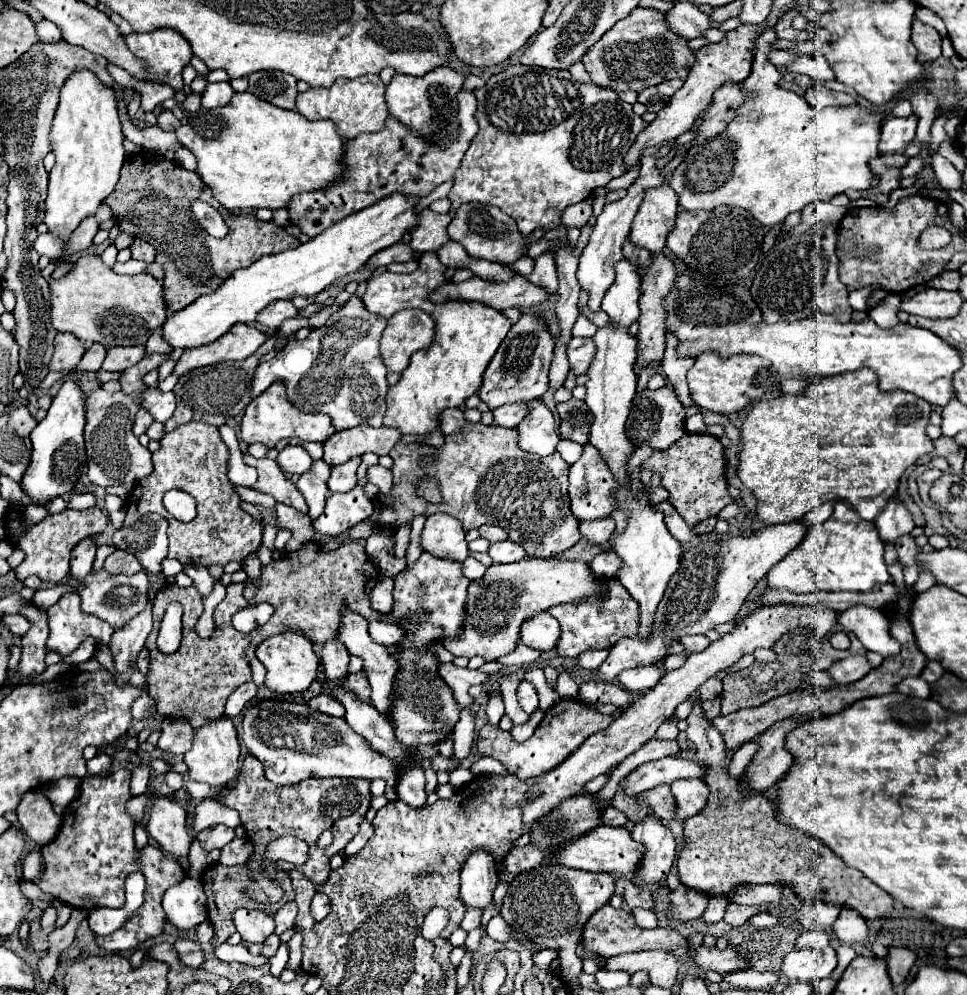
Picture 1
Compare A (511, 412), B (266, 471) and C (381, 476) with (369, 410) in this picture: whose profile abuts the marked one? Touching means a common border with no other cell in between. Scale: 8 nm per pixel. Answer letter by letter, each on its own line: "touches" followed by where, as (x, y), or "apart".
A: apart
B: apart
C: apart

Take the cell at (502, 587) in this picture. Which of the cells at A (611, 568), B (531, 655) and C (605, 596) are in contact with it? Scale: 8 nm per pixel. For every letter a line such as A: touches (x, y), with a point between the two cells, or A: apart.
A: touches (593, 574)
B: touches (506, 654)
C: touches (578, 599)

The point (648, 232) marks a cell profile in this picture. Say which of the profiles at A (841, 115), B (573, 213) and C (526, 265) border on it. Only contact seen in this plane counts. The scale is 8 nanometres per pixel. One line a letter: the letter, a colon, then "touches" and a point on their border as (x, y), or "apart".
A: touches (674, 193)
B: apart
C: apart

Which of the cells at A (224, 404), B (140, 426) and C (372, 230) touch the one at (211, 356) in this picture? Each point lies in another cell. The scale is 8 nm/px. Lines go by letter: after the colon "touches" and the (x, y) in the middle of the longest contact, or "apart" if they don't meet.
A: touches (225, 360)
B: apart
C: touches (222, 336)

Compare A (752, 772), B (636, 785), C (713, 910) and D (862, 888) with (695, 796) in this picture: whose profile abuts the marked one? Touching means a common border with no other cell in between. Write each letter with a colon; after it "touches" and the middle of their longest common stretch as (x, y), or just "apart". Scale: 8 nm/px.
A: apart
B: touches (684, 778)
C: apart
D: touches (706, 799)

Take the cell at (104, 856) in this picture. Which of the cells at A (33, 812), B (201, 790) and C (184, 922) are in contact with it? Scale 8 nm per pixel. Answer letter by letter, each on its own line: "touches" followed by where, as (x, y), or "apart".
A: touches (56, 833)
B: apart
C: touches (164, 893)

